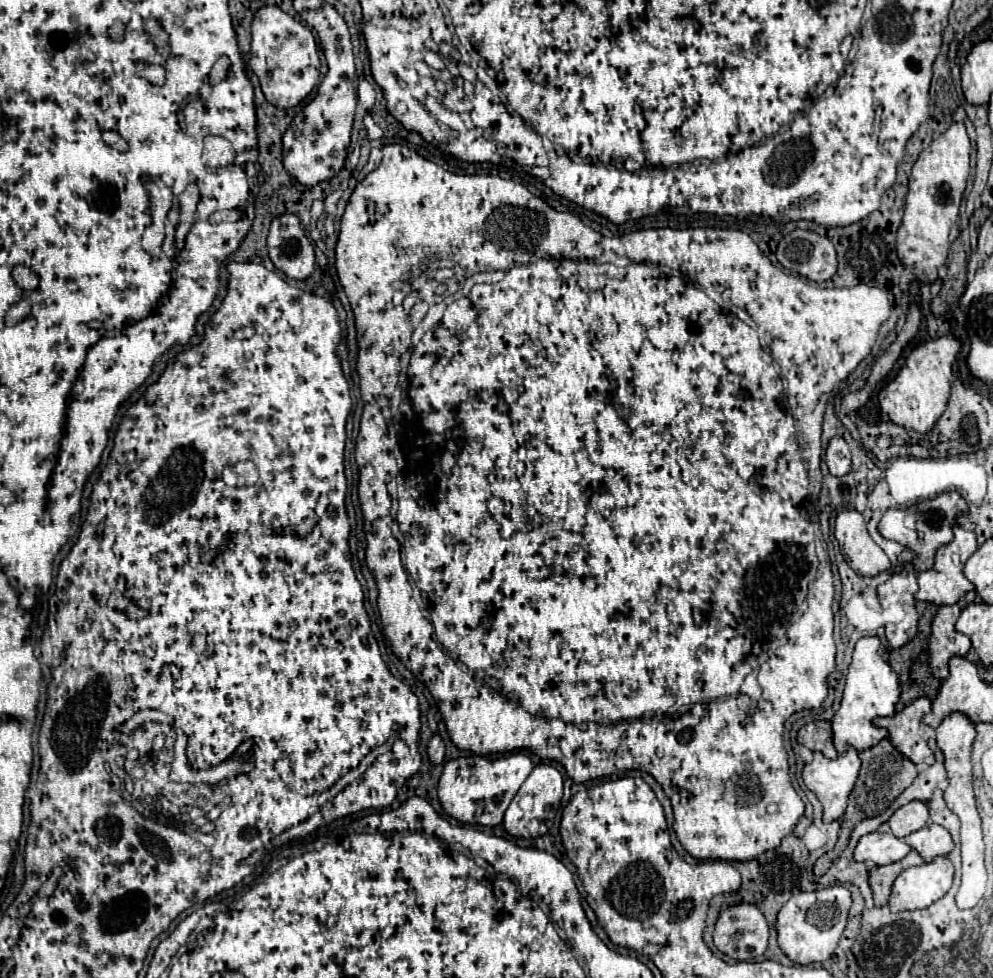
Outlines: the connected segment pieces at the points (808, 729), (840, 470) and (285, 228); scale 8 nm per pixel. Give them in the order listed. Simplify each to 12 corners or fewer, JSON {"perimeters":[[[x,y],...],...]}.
{"perimeters":[[[814,721],[798,731],[798,743],[838,757],[828,721]],[[834,437],[826,449],[826,465],[832,475],[850,473],[848,443]],[[296,215],[272,221],[268,253],[286,277],[314,273],[314,247]]]}

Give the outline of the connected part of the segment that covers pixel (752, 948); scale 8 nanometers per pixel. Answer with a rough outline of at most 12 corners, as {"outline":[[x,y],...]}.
{"outline":[[758,905],[720,911],[714,945],[758,961],[770,929]]}

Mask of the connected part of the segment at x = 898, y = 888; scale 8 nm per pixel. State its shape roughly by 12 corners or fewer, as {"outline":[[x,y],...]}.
{"outline":[[936,857],[896,877],[892,913],[926,909],[946,895],[954,865]]}

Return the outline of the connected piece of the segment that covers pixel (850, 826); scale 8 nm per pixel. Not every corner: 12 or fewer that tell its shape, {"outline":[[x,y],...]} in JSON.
{"outline":[[888,739],[862,751],[838,843],[814,865],[824,875],[862,819],[884,813],[916,765]]}

